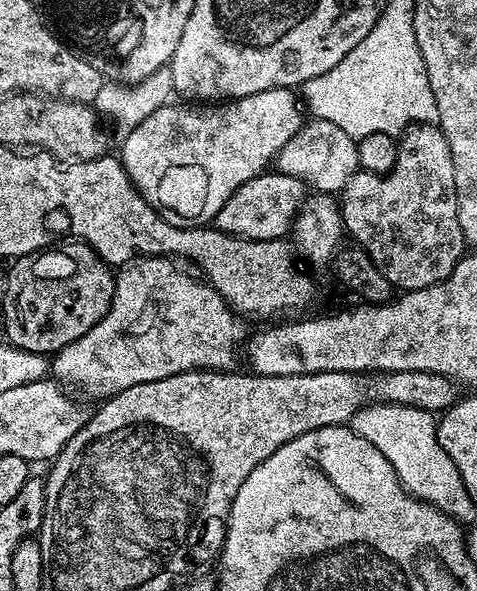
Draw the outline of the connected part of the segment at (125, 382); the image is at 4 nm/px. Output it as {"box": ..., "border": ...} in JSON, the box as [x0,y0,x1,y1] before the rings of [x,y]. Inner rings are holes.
{"box":[50,257,246,399],"border":[[[141,257],[128,262],[115,274],[112,306],[102,320],[82,339],[62,347],[50,361],[50,373],[61,386],[73,385],[88,397],[107,399],[138,383],[150,383],[193,371],[228,371],[246,341],[245,318],[228,306],[224,296],[195,272],[187,273],[183,264],[171,257]]]}

